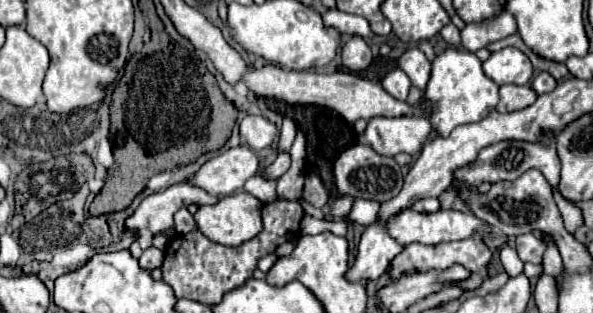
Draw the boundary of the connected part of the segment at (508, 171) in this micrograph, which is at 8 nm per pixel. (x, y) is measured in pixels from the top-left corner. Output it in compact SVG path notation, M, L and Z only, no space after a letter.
M548 135L546 145L542 143L526 143L526 141L500 141L494 145L488 145L480 151L480 155L476 157L474 163L454 169L454 179L458 183L464 183L466 187L478 187L480 183L498 183L498 181L512 181L518 175L522 175L528 169L540 169L546 179L550 181L552 187L558 185L558 177L560 177L560 161L556 155L556 141L554 135Z

